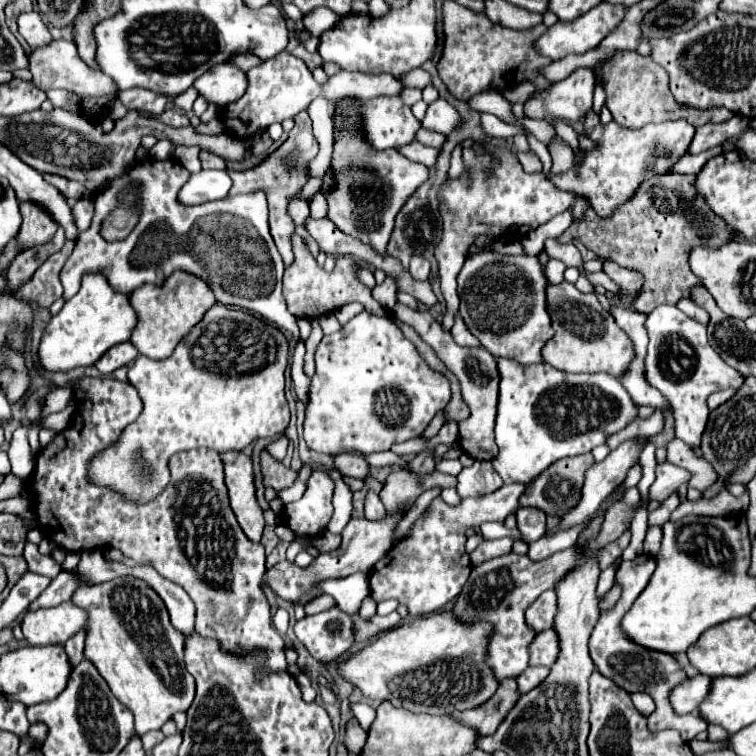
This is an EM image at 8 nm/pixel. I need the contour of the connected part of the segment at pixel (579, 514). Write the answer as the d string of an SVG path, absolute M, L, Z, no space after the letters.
M645 436L625 440L625 442L623 442L619 448L615 448L603 462L593 464L593 466L585 472L585 484L583 484L581 502L577 504L575 510L571 510L569 514L565 514L565 516L561 518L561 524L557 526L557 530L565 530L565 528L571 528L571 526L577 526L577 524L581 524L589 514L593 514L593 512L599 508L599 504L625 480L629 468L631 468L633 464L637 464L639 454L641 454L641 450L643 450L643 446L645 446L647 442L649 442L649 438L645 438Z

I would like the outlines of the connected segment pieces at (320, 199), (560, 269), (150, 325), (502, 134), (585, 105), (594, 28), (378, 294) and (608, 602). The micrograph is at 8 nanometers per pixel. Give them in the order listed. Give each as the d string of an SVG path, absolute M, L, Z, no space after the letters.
M323 190L317 192L317 194L309 200L309 204L311 204L311 216L313 216L313 218L327 218L327 200L325 200L325 196L323 196Z
M549 260L547 264L545 264L545 276L547 276L547 280L555 286L555 284L561 284L563 282L563 272L565 272L565 264L563 262L559 262L559 260Z
M175 270L161 286L145 284L131 292L131 304L139 316L139 322L131 336L131 344L139 350L139 354L153 360L163 360L173 354L179 340L187 336L197 322L201 322L201 318L211 306L217 304L217 300L209 284L203 282L199 276Z
M480 112L481 127L485 134L496 138L507 138L521 132L517 126L511 126L493 114Z
M593 68L575 70L569 78L551 84L549 90L537 90L537 94L525 102L525 116L577 122L593 106L595 80Z
M601 2L593 10L589 10L585 16L581 16L573 22L557 22L555 26L551 26L537 40L537 52L541 52L541 56L551 58L551 60L561 60L567 54L585 54L587 50L593 50L611 30L615 30L623 18L625 18L625 6Z
M385 278L385 280L378 286L372 289L372 296L381 304L385 306L385 310L391 312L391 306L395 304L395 280L393 278Z
M613 582L613 586L611 586L611 590L605 594L605 598L599 600L599 610L605 612L605 610L613 608L615 602L617 602L617 598L619 598L619 594L621 594L621 586L619 586L617 582Z

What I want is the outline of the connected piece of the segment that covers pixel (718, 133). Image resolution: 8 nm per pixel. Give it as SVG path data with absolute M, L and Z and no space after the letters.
M733 116L731 120L727 122L721 122L721 124L703 124L697 128L695 132L695 138L689 146L689 152L691 154L699 154L703 150L709 150L709 148L715 148L715 146L721 146L723 142L727 142L729 138L733 136L739 136L745 128L747 128L747 118L745 116Z

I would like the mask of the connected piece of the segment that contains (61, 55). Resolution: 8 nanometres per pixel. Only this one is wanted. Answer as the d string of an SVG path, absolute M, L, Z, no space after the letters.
M51 40L49 44L41 48L31 48L29 72L33 76L35 86L39 86L41 90L58 88L67 90L67 92L75 92L75 94L85 94L85 96L105 96L105 94L117 96L119 92L117 86L111 82L111 78L107 78L103 72L89 70L89 66L79 58L75 44L65 42L65 40Z

